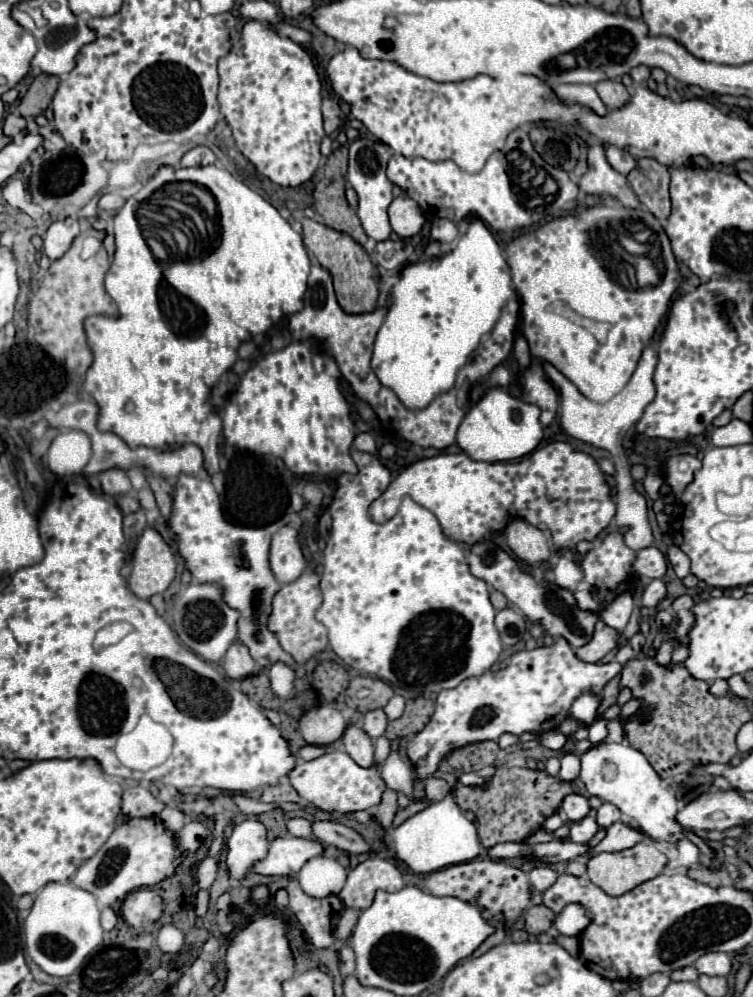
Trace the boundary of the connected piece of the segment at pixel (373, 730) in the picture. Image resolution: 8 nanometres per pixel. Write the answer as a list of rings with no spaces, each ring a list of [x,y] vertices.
[[[373,709],[373,711],[367,711],[365,713],[365,719],[363,719],[363,729],[367,731],[369,737],[379,737],[385,733],[385,727],[387,727],[387,715],[383,709]]]

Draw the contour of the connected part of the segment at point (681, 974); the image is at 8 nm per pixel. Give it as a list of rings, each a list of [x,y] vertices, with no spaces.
[[[683,967],[671,973],[671,981],[697,981],[699,973],[695,971],[695,967]]]

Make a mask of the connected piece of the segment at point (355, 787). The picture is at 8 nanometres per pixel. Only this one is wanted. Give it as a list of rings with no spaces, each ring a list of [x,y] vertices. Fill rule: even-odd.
[[[345,751],[325,753],[313,761],[299,761],[297,767],[289,773],[289,781],[295,791],[309,801],[311,805],[327,811],[349,815],[355,811],[365,811],[373,805],[381,803],[381,795],[385,791],[385,781],[381,779],[381,767],[359,767]]]

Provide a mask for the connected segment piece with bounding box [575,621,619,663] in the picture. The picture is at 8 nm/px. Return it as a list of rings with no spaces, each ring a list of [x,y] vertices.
[[[599,621],[595,625],[593,639],[587,645],[575,649],[575,655],[579,659],[583,659],[585,663],[599,663],[609,651],[617,649],[617,643],[619,643],[617,631],[611,629],[611,627],[607,627],[603,621]]]

